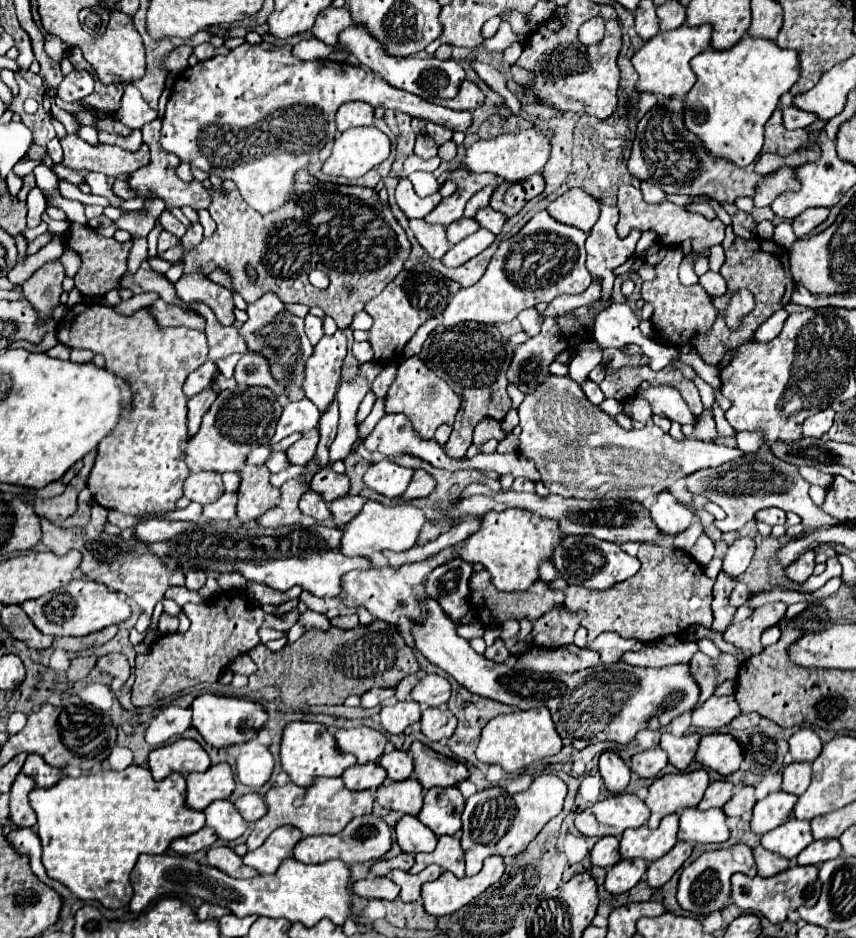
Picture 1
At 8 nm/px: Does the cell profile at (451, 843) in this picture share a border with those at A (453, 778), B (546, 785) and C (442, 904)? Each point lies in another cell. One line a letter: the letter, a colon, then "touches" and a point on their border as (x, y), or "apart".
A: apart
B: touches (463, 853)
C: touches (454, 874)

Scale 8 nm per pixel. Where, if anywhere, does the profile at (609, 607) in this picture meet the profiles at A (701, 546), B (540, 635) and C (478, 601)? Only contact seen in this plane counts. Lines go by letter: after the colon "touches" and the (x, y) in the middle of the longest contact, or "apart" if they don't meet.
A: touches (694, 559)
B: touches (575, 612)
C: touches (564, 598)

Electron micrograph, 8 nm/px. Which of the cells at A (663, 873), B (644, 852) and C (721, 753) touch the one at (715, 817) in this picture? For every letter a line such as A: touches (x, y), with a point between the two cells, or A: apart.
A: touches (687, 841)
B: touches (678, 828)
C: apart

